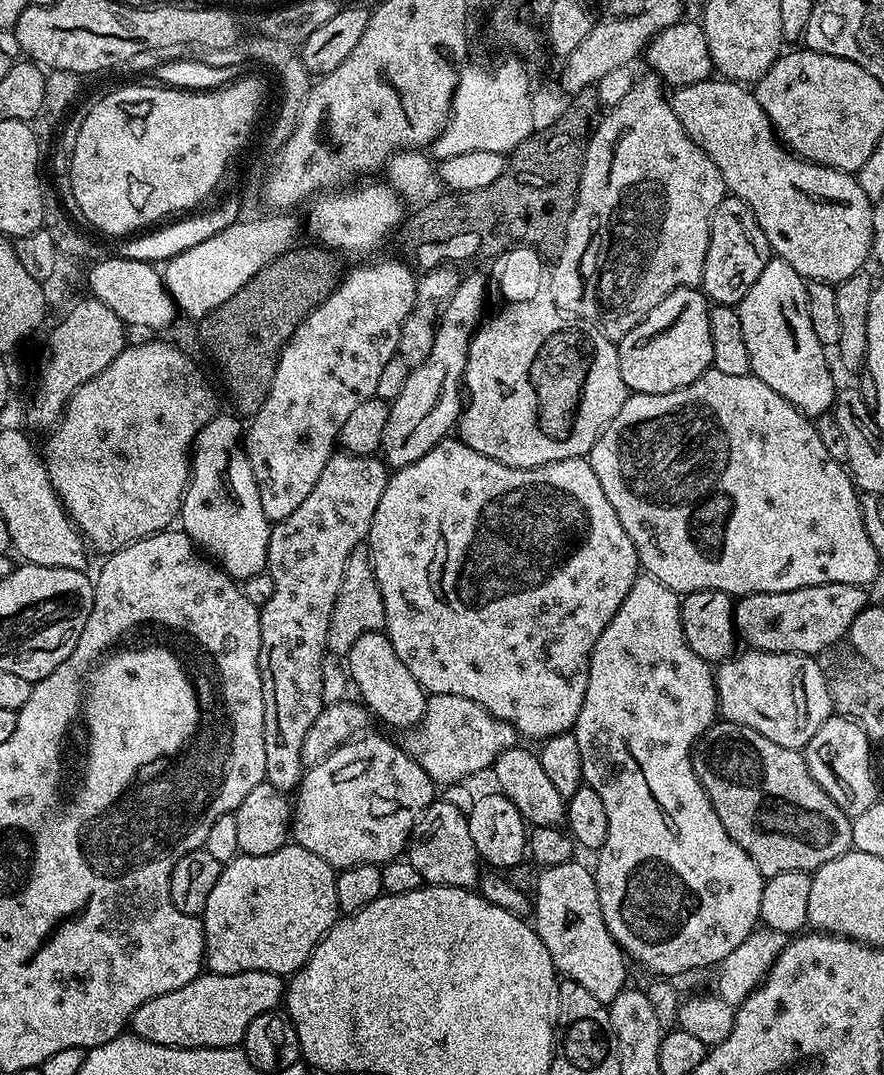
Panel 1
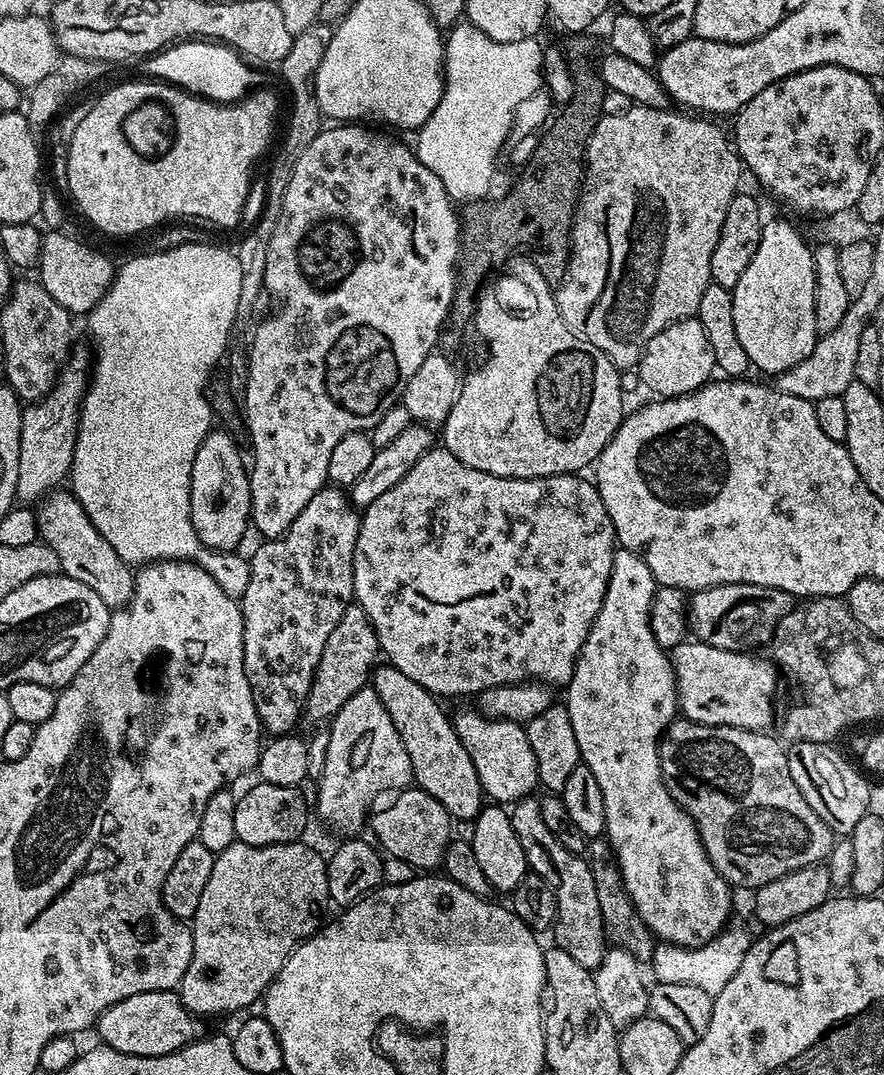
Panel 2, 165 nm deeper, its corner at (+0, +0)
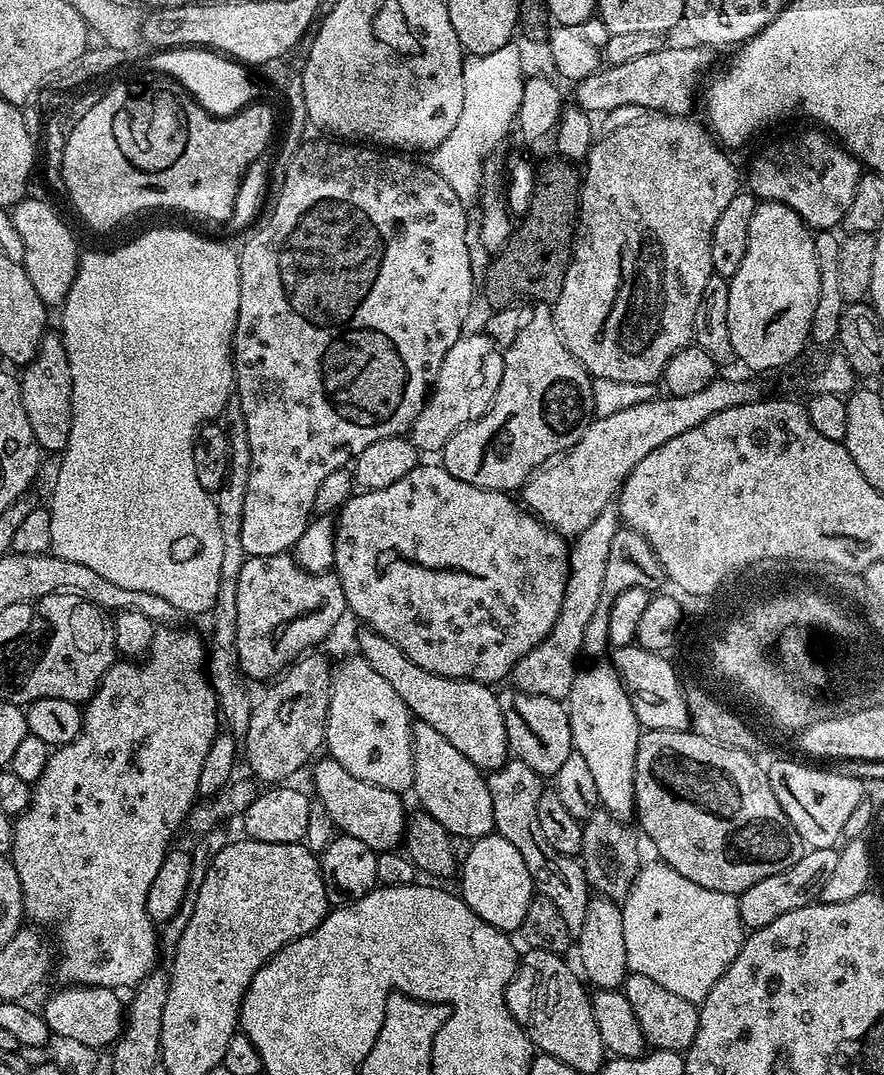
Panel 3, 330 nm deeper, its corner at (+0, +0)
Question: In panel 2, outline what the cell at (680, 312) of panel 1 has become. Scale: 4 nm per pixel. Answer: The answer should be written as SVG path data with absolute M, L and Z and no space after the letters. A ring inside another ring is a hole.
M689 318L666 326L666 330L650 338L640 357L638 375L645 389L648 387L650 391L656 392L652 394L660 398L671 398L685 396L687 392L697 392L699 388L703 388L713 379L715 368L714 354L706 339L706 330L702 330L702 322Z

